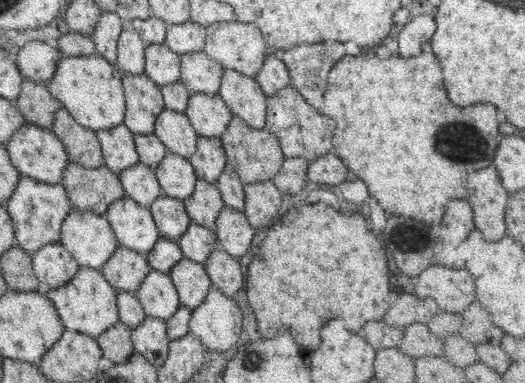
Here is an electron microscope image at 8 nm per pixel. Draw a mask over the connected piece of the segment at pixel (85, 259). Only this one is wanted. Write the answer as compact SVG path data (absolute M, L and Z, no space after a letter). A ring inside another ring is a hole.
M73 209L61 228L60 243L83 267L99 271L119 246L105 216L91 211Z

